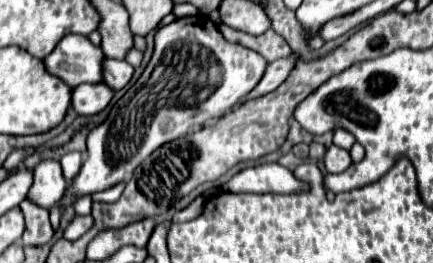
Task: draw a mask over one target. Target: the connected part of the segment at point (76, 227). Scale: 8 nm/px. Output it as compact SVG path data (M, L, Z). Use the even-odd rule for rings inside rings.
M76 216L72 220L72 224L64 230L64 238L70 240L70 242L74 242L76 238L84 236L92 226L94 226L94 218L92 216Z

